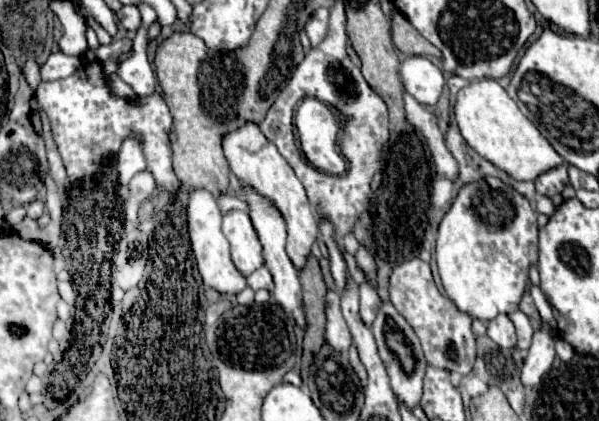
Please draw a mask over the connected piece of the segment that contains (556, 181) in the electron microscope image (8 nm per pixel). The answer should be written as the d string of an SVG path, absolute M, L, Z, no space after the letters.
M561 164L545 174L541 174L537 180L535 180L535 188L539 194L547 196L547 198L553 198L555 194L561 194L565 184L569 182L567 178L567 164Z

